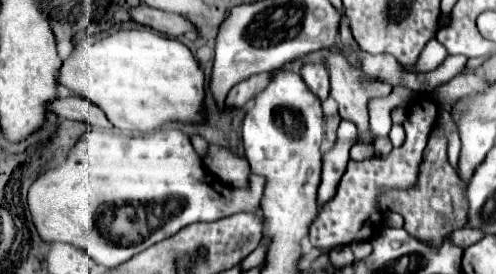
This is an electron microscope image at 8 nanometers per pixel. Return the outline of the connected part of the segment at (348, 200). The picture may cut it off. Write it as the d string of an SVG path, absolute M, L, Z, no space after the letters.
M417 98L411 104L411 114L403 124L407 138L401 148L393 148L387 158L371 158L363 162L349 160L335 196L321 206L321 212L313 222L313 228L309 234L311 244L317 248L335 248L335 246L347 246L351 242L373 238L383 228L383 214L377 208L379 190L409 188L417 180L423 150L435 122L437 122L437 106L427 98Z

